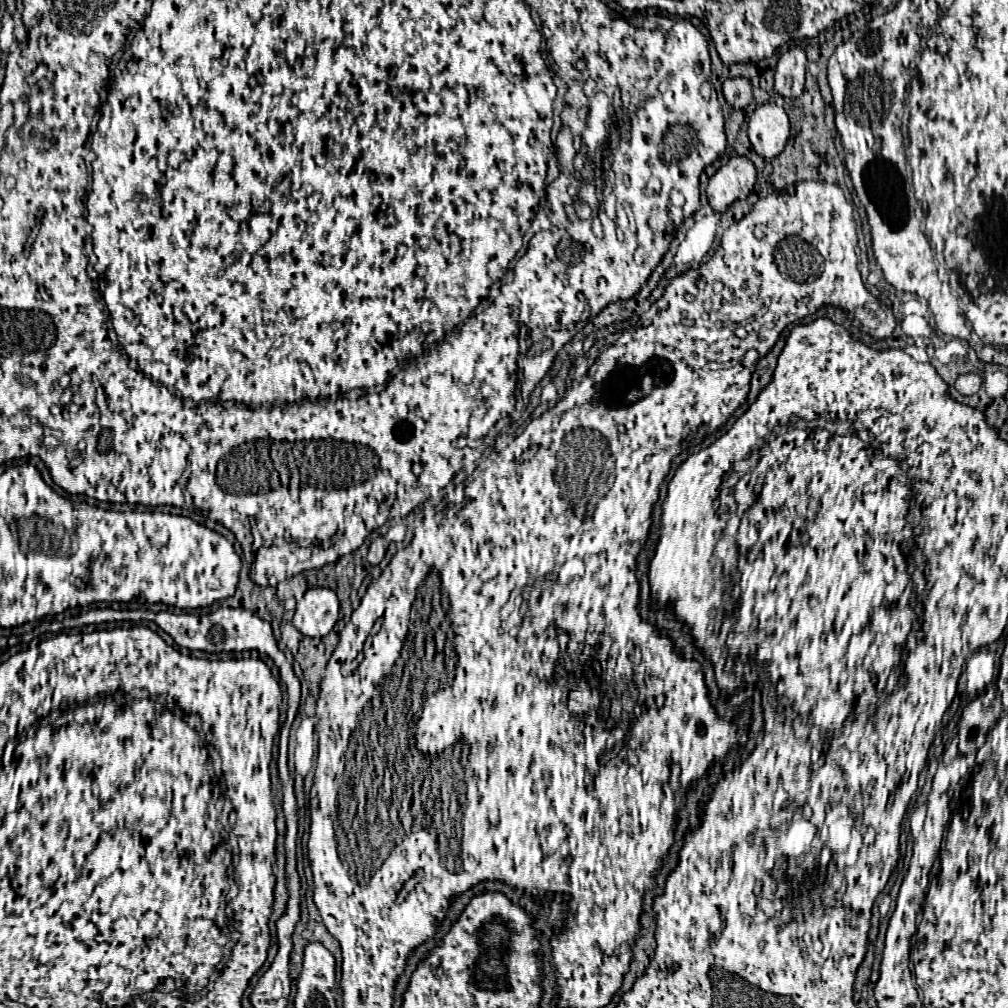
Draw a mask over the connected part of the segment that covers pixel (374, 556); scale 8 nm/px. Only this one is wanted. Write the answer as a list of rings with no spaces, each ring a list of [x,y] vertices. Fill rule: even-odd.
[[[380,536],[380,538],[376,538],[376,540],[372,540],[366,560],[368,560],[372,566],[380,564],[380,562],[382,562],[382,558],[384,558],[384,554],[386,554],[386,548],[388,548],[388,542],[386,542],[382,536]]]

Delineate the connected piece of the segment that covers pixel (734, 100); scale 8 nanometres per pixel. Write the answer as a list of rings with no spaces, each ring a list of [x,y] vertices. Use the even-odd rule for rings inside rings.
[[[730,78],[722,84],[722,94],[732,108],[744,110],[752,102],[752,84],[746,78]]]

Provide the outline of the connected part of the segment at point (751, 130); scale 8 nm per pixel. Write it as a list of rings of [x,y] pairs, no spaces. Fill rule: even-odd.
[[[766,102],[754,110],[748,120],[748,140],[752,150],[762,158],[778,156],[790,136],[790,124],[784,108]]]

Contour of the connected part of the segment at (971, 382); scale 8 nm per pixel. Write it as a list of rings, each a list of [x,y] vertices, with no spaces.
[[[962,374],[962,376],[958,376],[958,380],[954,384],[954,388],[966,396],[976,394],[980,390],[980,386],[982,386],[982,378],[978,374]]]

